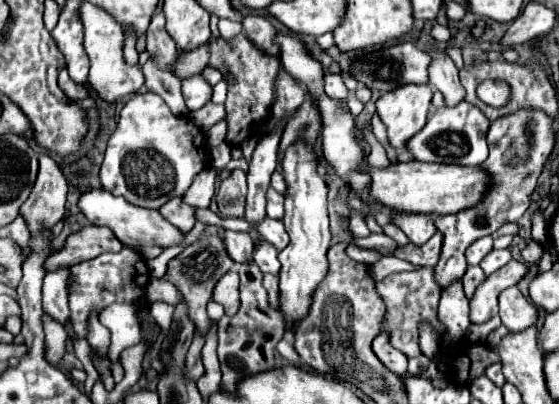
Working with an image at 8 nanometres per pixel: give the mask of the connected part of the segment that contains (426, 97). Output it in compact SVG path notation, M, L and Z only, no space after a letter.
M411 83L411 85L401 85L377 99L377 113L379 113L381 121L387 125L388 140L396 150L405 148L405 143L417 131L421 131L421 127L425 125L429 105L431 105L431 95L433 95L433 91L431 91L429 83L425 83L425 85Z

